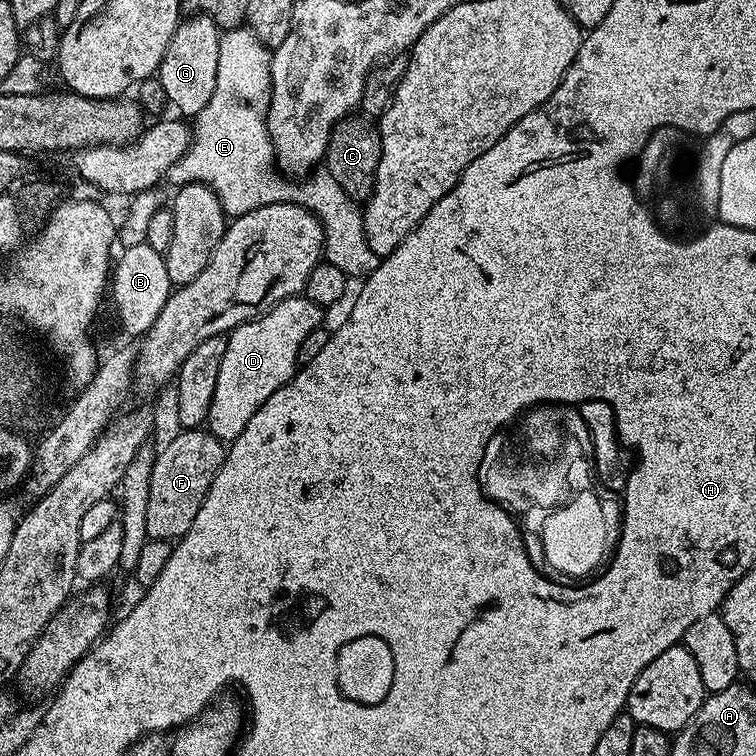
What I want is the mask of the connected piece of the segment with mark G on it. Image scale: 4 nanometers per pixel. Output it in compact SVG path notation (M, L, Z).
M192 14L181 19L180 25L174 30L174 36L170 38L170 44L166 46L158 81L165 98L181 112L177 112L181 117L194 118L214 94L214 82L218 82L218 46L221 35L221 25L215 24L209 16Z

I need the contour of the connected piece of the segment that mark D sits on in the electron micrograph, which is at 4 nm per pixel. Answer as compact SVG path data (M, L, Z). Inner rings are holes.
M291 296L275 304L263 316L247 320L227 333L226 355L222 357L222 366L218 369L218 382L214 386L214 398L206 421L207 431L222 442L231 442L246 430L246 422L298 370L296 355L299 344L314 329L321 327L322 309L310 302L305 296Z

